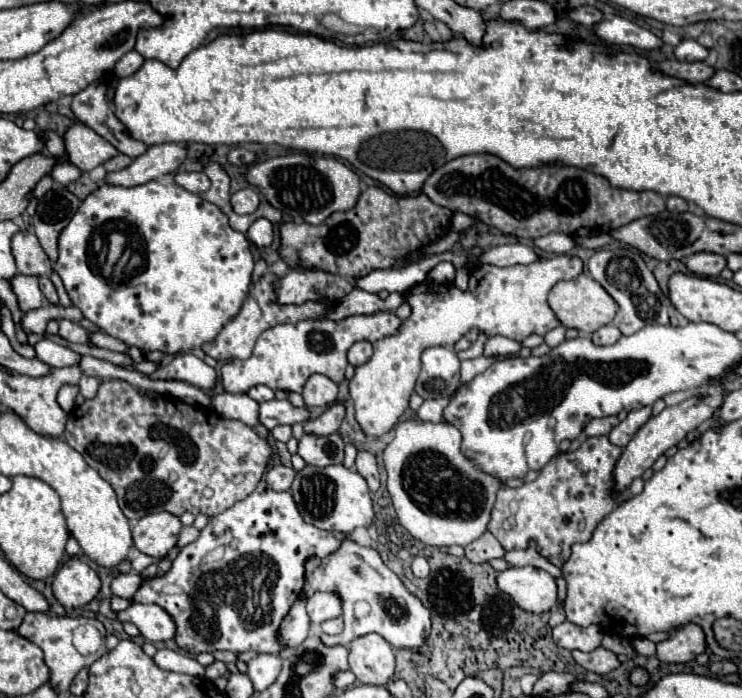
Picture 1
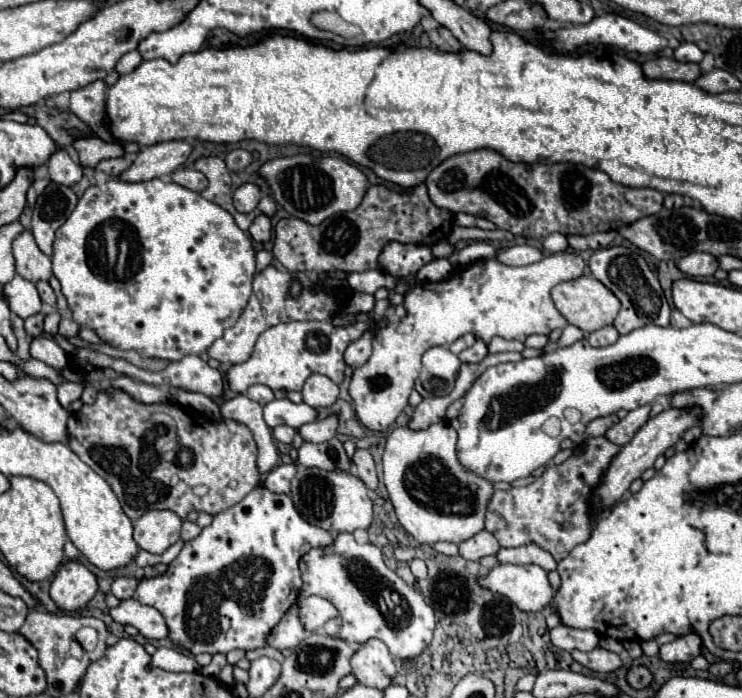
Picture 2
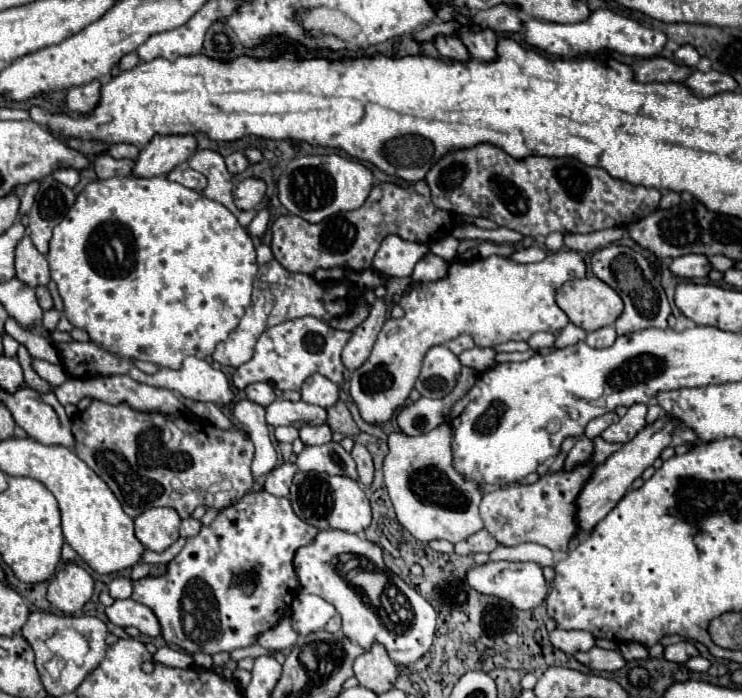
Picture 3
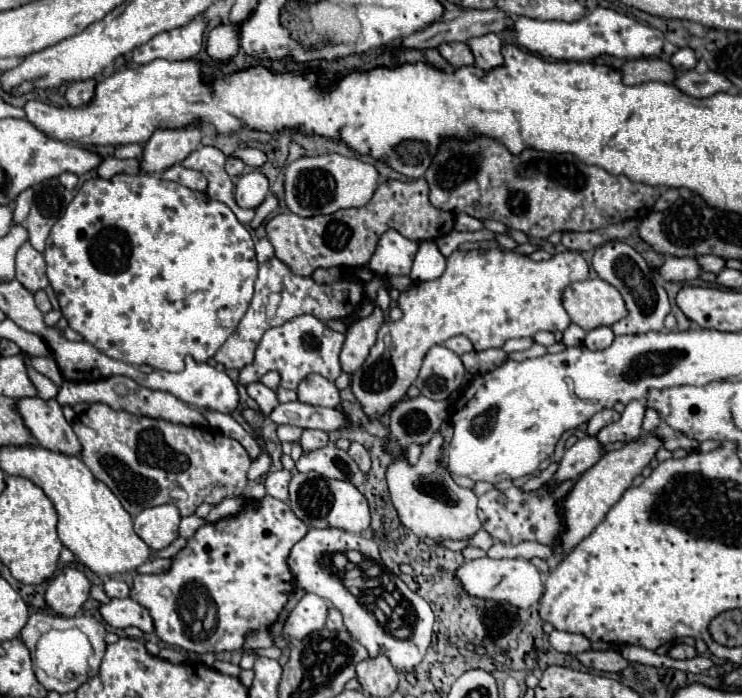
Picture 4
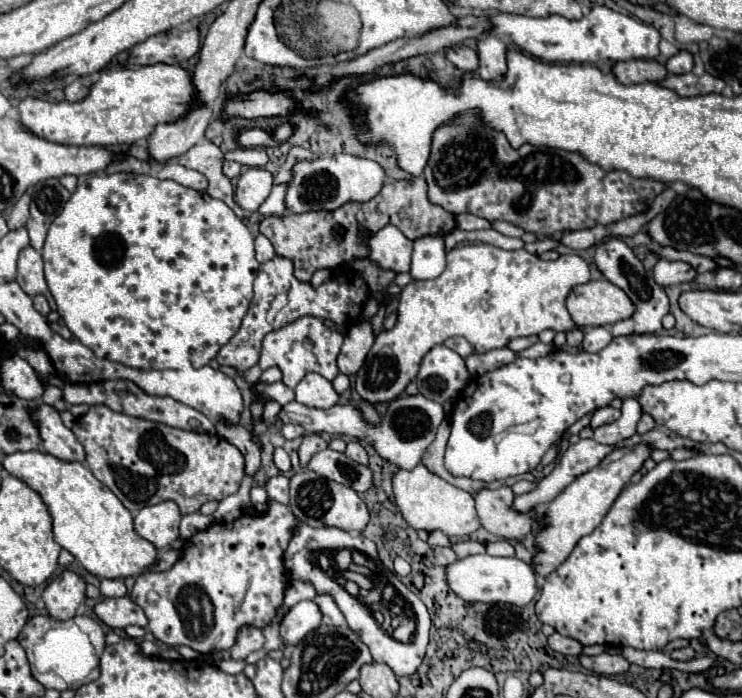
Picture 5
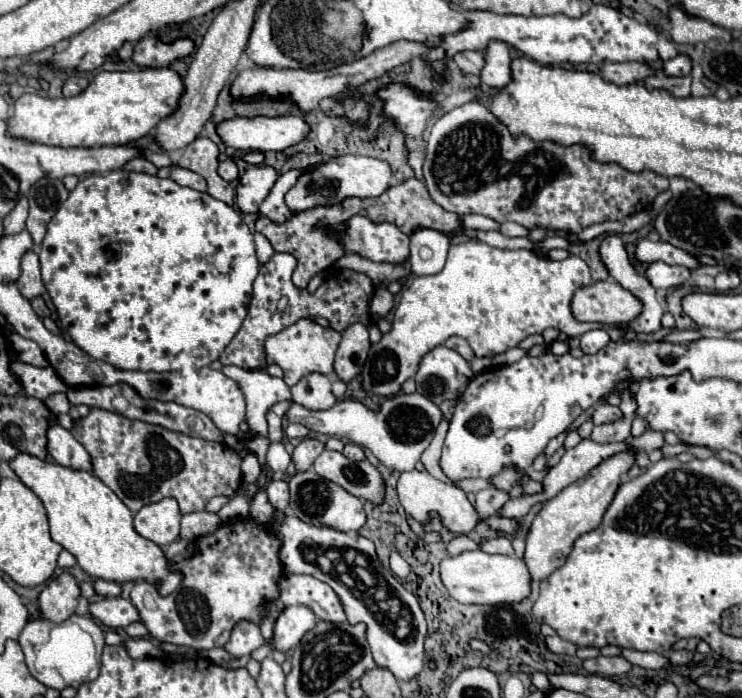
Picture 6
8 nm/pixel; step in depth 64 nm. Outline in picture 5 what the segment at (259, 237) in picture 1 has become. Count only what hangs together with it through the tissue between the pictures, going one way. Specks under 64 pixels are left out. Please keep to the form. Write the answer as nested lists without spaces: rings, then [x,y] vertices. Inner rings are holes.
[[[276,184],[272,188],[270,196],[264,200],[264,204],[258,208],[258,212],[264,216],[282,216],[286,212],[286,206],[284,206],[286,188],[288,188],[288,184]]]

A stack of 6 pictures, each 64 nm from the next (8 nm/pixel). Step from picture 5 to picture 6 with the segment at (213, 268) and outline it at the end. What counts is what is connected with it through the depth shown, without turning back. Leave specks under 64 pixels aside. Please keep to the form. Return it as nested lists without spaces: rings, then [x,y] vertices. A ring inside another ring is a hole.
[[[112,170],[106,174],[92,174],[78,182],[78,186],[70,192],[68,200],[58,208],[54,218],[50,220],[46,228],[46,236],[42,240],[42,252],[40,258],[40,270],[42,270],[42,282],[56,306],[58,320],[62,328],[68,332],[72,342],[82,348],[88,356],[94,356],[96,360],[108,362],[118,370],[152,370],[152,372],[170,372],[170,370],[182,370],[184,366],[202,368],[210,362],[218,360],[220,352],[230,344],[230,340],[240,330],[246,314],[248,304],[252,298],[252,284],[258,276],[258,260],[254,252],[254,240],[248,226],[242,222],[240,212],[232,206],[212,198],[206,192],[198,192],[192,188],[178,186],[172,180],[162,180],[158,176],[150,174],[138,174],[138,172],[126,172],[126,170]]]

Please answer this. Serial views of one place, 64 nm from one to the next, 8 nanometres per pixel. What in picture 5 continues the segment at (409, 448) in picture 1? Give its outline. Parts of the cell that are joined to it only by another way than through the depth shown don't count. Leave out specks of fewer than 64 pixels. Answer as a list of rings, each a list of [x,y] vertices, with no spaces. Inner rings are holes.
[[[418,464],[414,470],[398,470],[392,478],[392,488],[404,520],[414,530],[442,530],[446,536],[466,538],[480,528],[472,494],[444,482],[436,474],[428,472],[424,464]]]

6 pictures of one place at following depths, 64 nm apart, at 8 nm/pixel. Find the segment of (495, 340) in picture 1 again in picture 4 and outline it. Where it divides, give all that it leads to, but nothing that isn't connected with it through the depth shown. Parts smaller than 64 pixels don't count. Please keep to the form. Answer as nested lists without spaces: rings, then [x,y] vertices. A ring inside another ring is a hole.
[[[516,338],[516,340],[508,340],[502,348],[510,354],[510,352],[518,352],[518,350],[526,350],[534,344],[534,338]]]

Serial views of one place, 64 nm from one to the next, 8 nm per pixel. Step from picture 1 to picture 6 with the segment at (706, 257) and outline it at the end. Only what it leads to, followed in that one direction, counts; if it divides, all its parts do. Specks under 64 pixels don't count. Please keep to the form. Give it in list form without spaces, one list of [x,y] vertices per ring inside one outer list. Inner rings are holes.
[[[652,262],[646,268],[646,278],[650,280],[650,284],[654,288],[674,288],[680,286],[682,282],[686,282],[690,278],[690,270],[682,268],[682,266],[670,266],[664,262]]]

